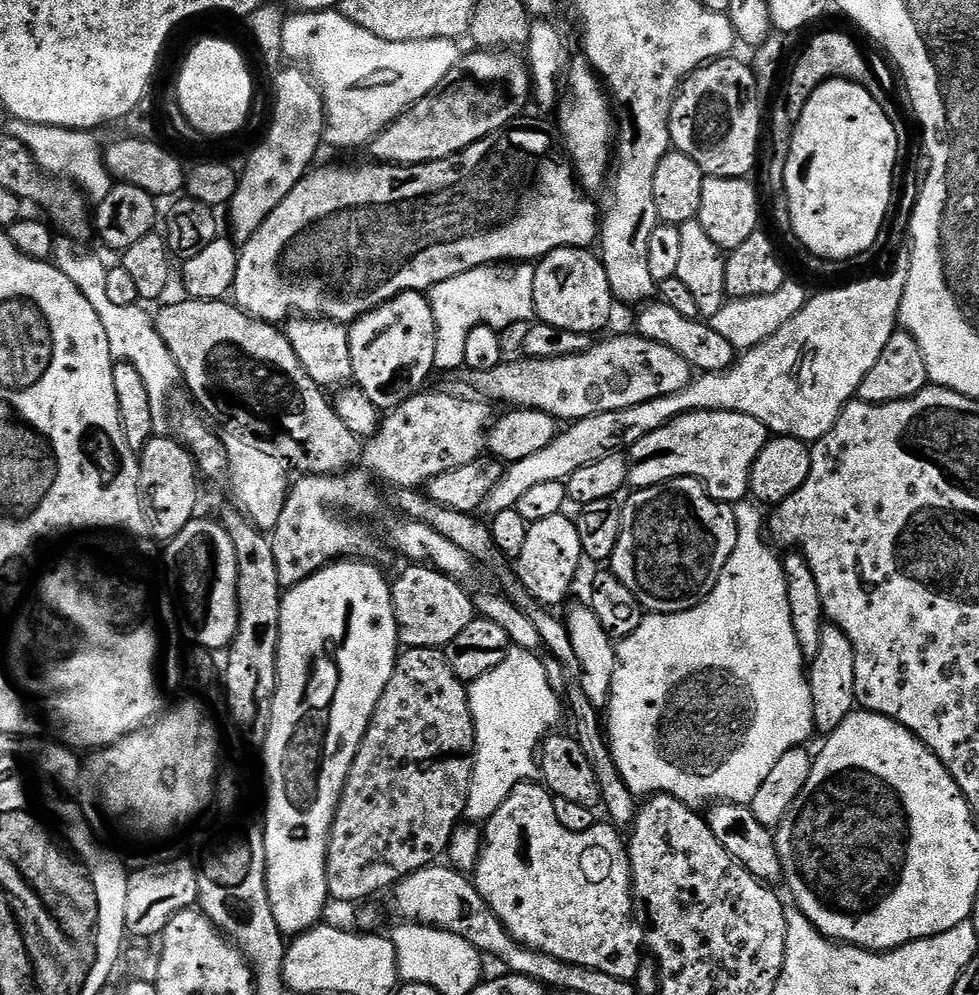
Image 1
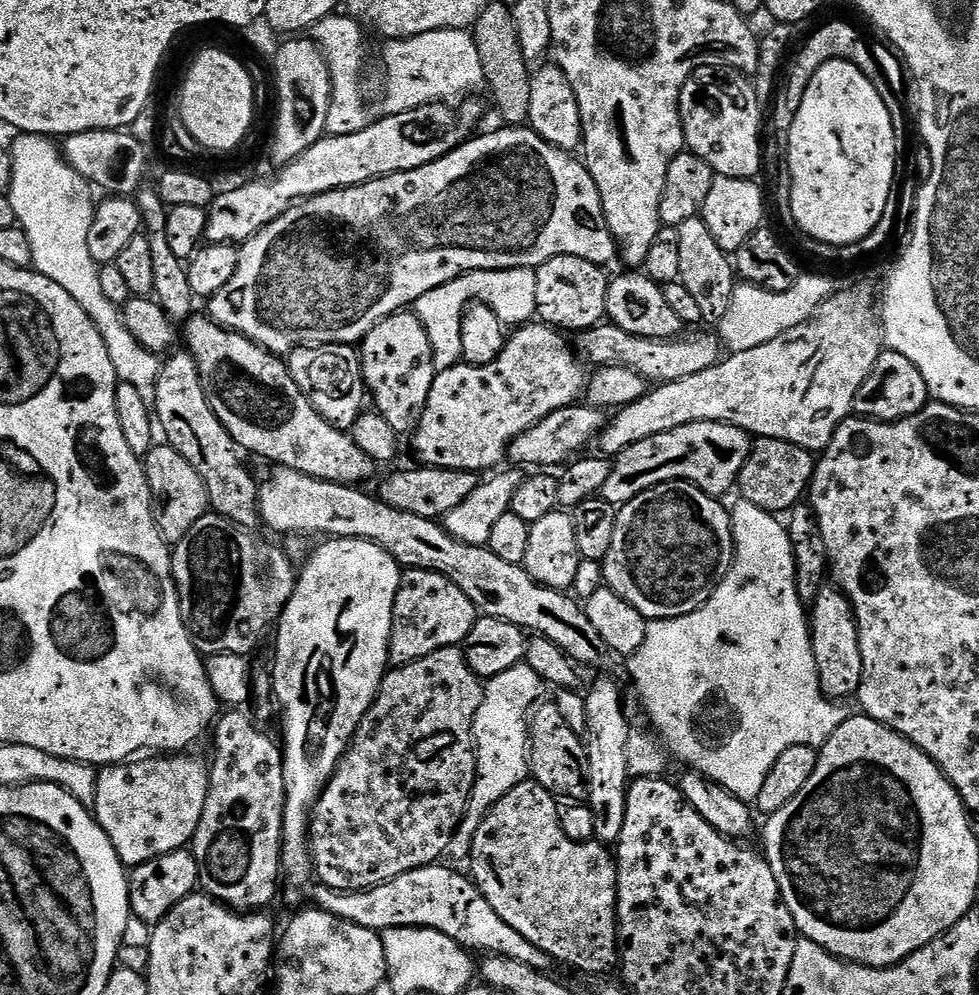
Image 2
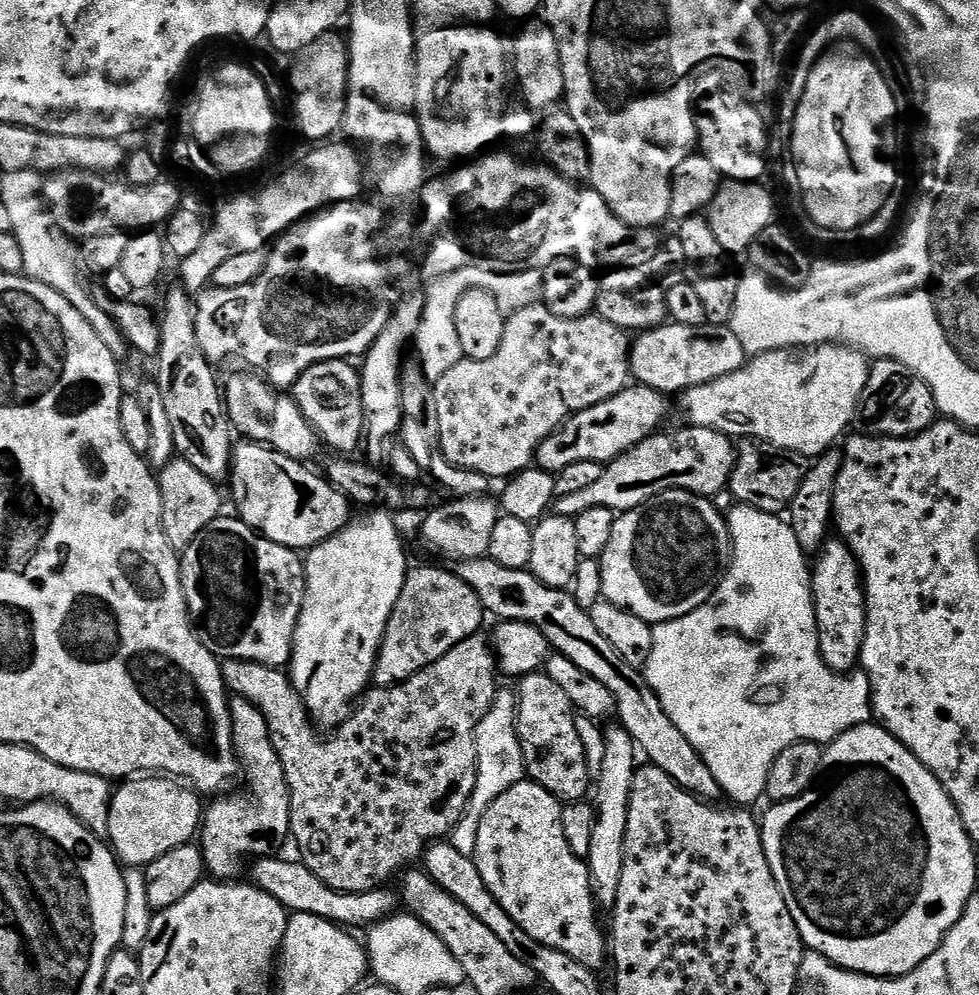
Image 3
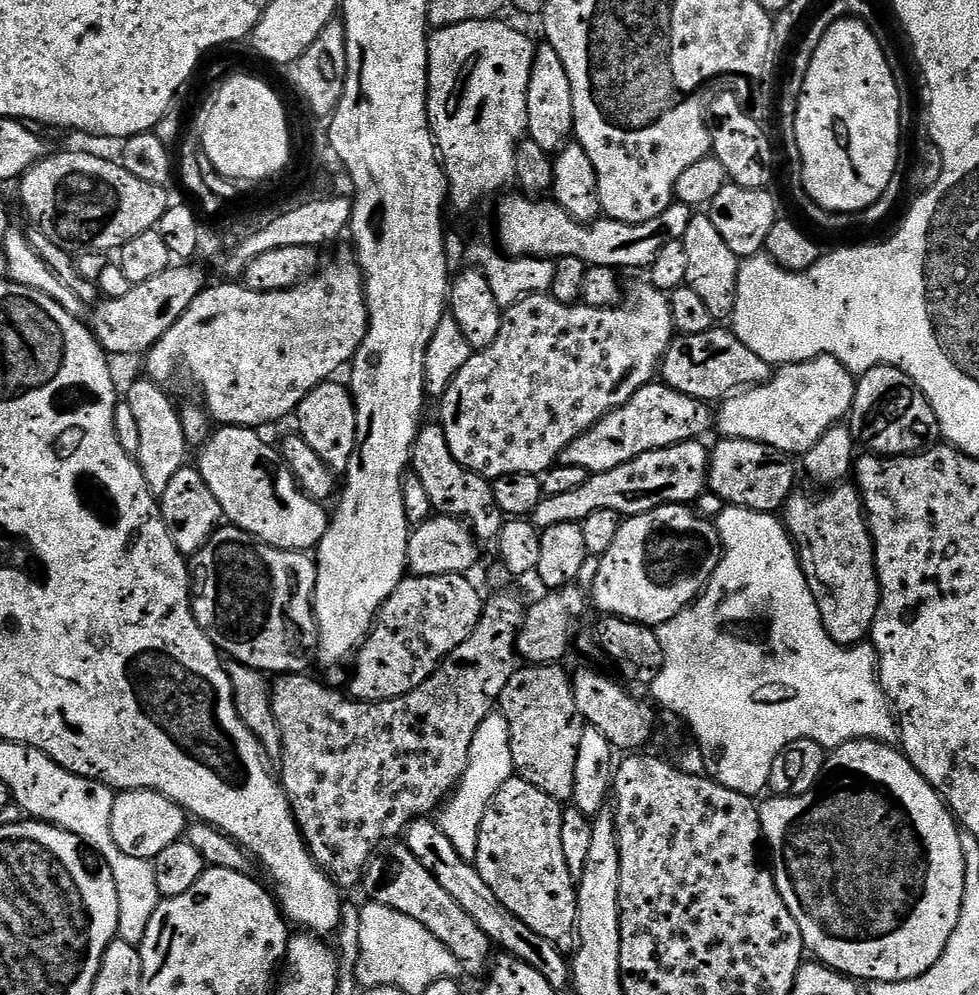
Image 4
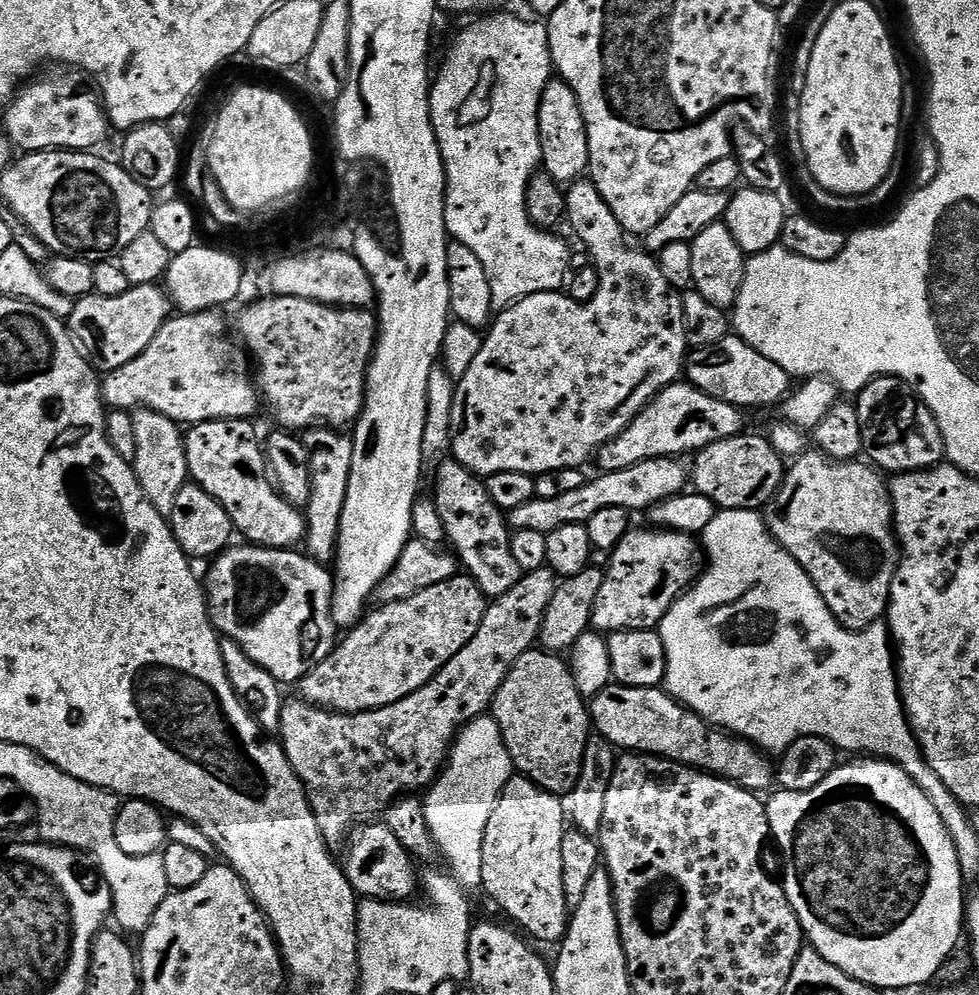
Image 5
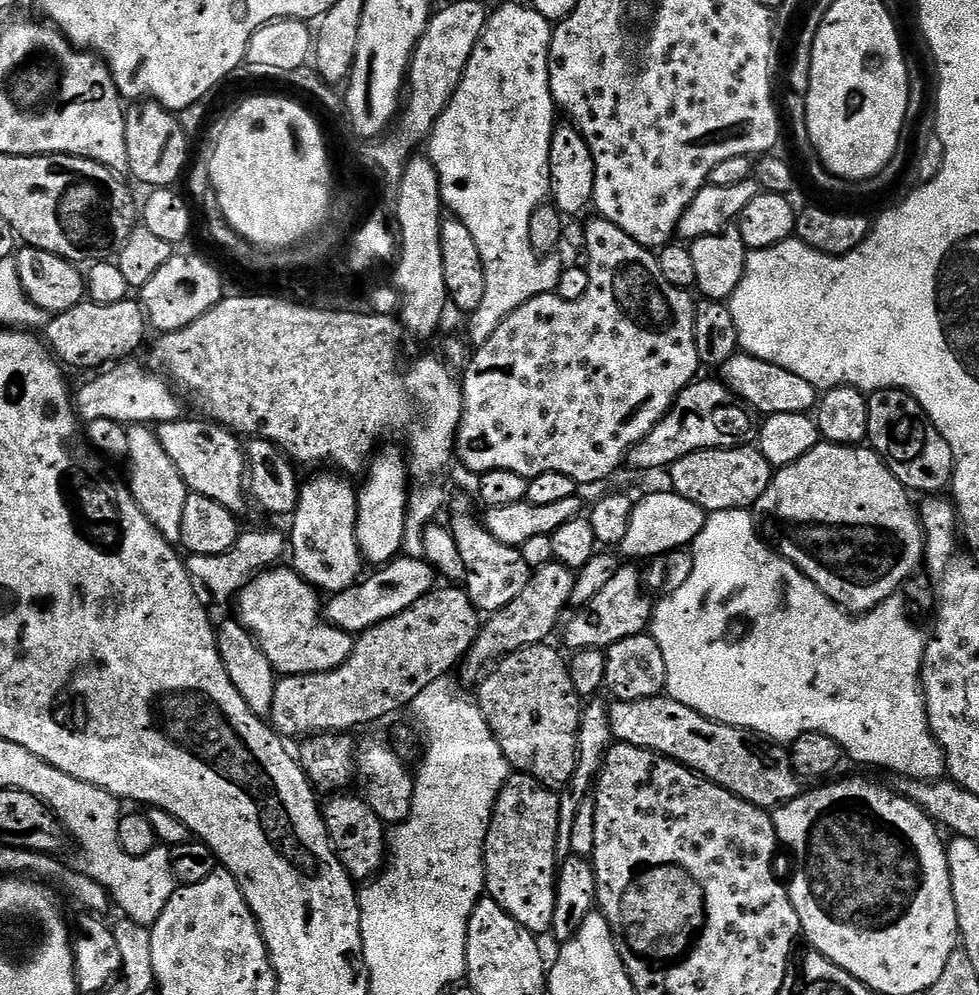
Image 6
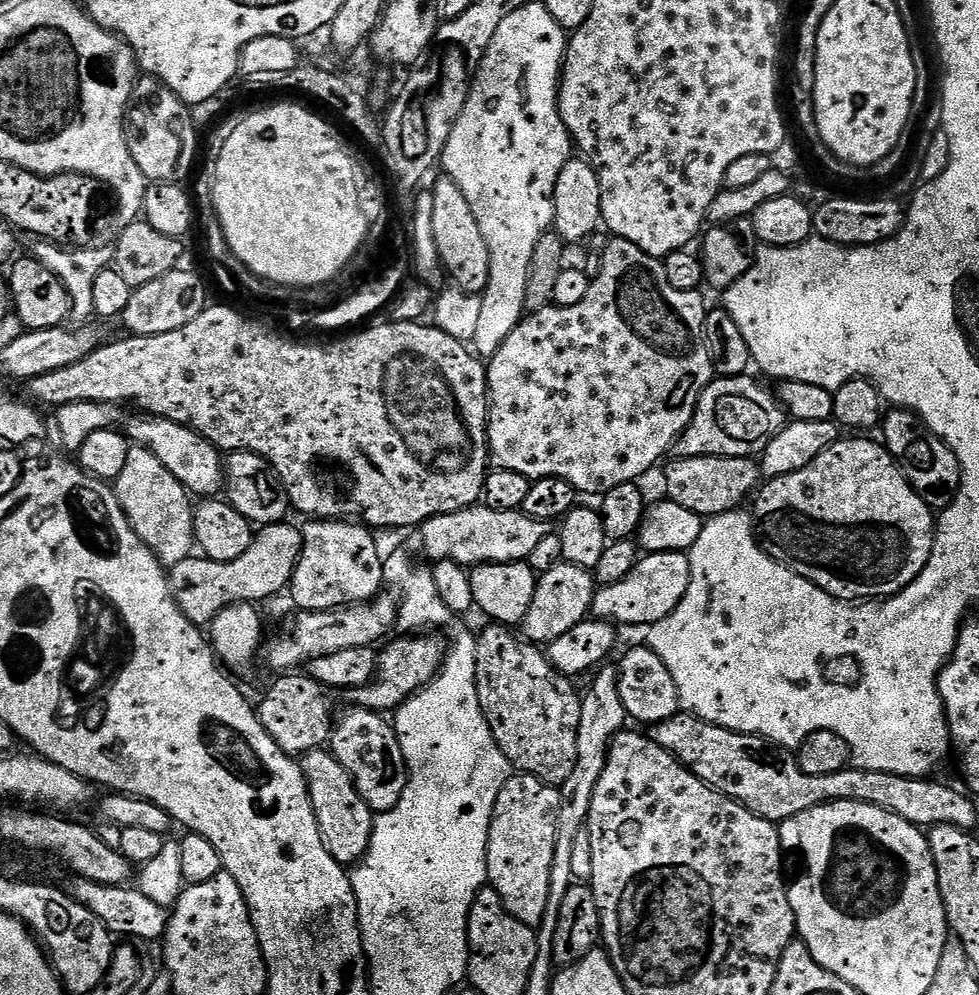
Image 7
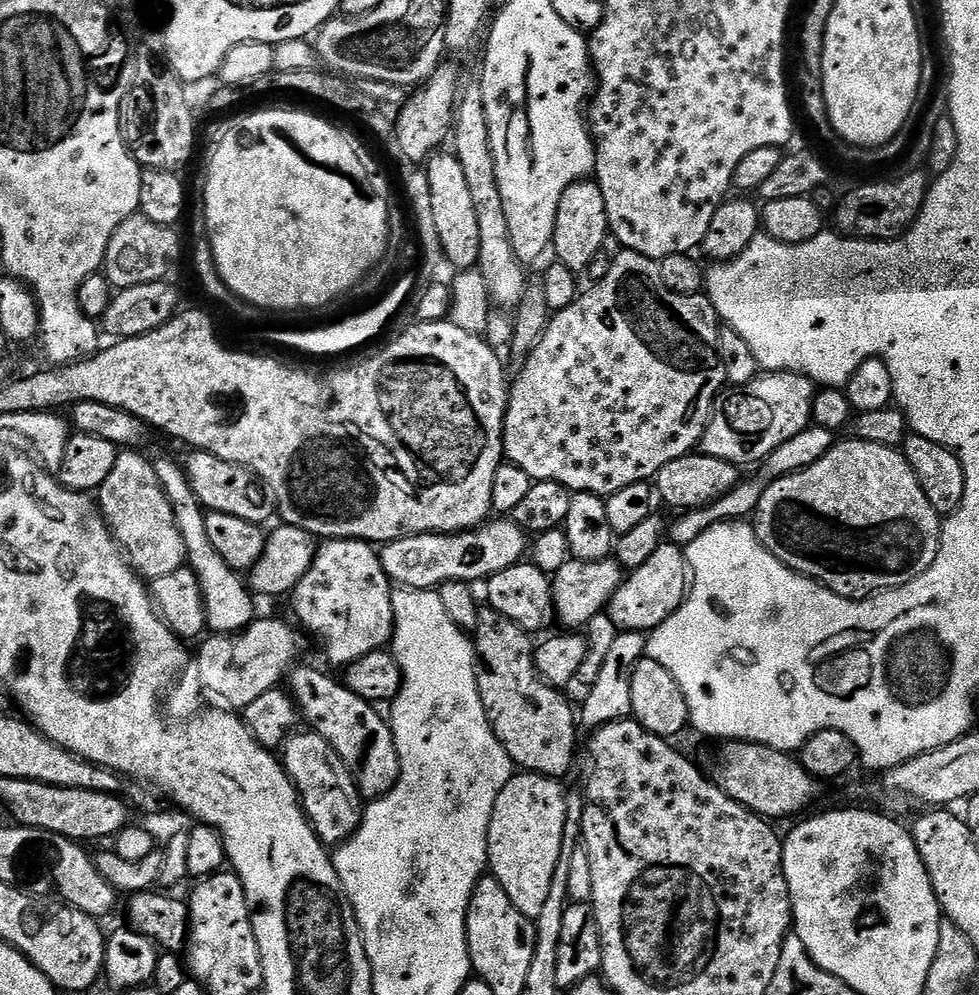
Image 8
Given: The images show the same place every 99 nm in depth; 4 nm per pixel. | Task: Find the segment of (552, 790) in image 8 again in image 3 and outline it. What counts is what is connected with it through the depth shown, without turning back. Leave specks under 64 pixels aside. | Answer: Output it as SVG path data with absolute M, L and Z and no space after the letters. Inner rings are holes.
M527 778L519 780L506 790L506 794L494 798L486 814L482 814L474 859L478 874L482 874L482 882L486 882L490 894L494 894L502 910L506 910L506 914L510 914L510 918L514 918L514 922L530 934L530 938L538 938L538 942L554 950L562 950L562 954L570 954L570 958L582 962L582 966L600 970L604 960L606 964L609 959L610 944L596 917L598 905L592 895L587 863L574 854L574 850L570 850L570 842L566 842L566 834L562 830L563 809L564 804L542 786Z

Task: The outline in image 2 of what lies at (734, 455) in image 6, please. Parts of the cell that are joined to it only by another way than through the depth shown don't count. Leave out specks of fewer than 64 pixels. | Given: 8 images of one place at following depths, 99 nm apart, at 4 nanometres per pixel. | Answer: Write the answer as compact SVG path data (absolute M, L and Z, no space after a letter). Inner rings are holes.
M762 436L753 443L752 452L740 471L738 483L745 500L754 502L754 506L773 514L788 514L805 499L816 461L817 457L813 453L807 452L802 446L794 446L794 442Z

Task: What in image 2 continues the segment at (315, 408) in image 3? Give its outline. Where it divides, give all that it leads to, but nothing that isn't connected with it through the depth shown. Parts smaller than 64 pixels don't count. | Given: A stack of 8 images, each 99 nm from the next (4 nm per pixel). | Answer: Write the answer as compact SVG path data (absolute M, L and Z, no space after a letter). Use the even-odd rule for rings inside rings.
M322 344L296 348L286 360L294 382L308 396L308 400L336 428L350 430L362 414L366 400L366 385L360 369L360 354L350 344Z

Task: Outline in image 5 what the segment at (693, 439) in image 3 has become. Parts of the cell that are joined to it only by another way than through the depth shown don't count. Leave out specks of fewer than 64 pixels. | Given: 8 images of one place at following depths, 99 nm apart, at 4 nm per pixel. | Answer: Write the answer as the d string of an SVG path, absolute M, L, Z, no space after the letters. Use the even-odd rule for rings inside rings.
M667 456L626 466L626 470L606 472L597 475L597 480L589 479L578 490L570 490L558 498L536 498L526 502L526 506L518 506L513 512L507 513L506 519L515 530L538 530L547 534L558 530L558 526L587 525L588 520L594 518L598 510L606 510L606 506L627 508L632 514L644 512L685 491L690 472L680 464L683 463L679 459Z

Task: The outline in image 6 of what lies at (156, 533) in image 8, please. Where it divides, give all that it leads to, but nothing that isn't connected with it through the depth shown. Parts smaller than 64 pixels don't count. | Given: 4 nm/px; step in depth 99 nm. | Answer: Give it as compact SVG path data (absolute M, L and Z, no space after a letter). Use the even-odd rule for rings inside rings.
M146 424L127 425L128 437L130 438L130 450L126 467L128 476L126 483L132 490L132 497L138 502L142 514L166 538L169 544L180 544L182 534L182 514L186 507L186 498L190 494L188 483L178 474L178 466L170 462L170 454L162 450L162 442L158 442L155 427Z

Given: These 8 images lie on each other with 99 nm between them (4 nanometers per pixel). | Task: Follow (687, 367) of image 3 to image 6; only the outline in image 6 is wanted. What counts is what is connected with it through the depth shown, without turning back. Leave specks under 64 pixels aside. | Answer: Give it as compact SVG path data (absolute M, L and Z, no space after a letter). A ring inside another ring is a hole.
M737 351L735 356L731 356L725 362L718 372L719 379L726 385L732 393L739 396L749 408L756 409L757 413L763 414L765 417L776 414L804 414L811 413L818 404L818 390L810 382L806 382L806 378L801 378L799 374L790 374L790 370L786 370L782 366L774 366L770 362L766 362L757 356L749 356L747 352Z

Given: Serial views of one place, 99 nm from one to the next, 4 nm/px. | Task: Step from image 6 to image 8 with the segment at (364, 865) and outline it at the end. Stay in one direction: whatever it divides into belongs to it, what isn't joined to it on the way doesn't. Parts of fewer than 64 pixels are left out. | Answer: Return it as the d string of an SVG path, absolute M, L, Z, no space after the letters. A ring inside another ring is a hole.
M300 730L284 741L283 752L283 766L288 771L292 785L296 787L296 793L300 795L304 814L320 843L325 846L345 844L362 822L366 801L346 762L338 758L338 750L334 750L334 746L330 746L330 742L316 732Z

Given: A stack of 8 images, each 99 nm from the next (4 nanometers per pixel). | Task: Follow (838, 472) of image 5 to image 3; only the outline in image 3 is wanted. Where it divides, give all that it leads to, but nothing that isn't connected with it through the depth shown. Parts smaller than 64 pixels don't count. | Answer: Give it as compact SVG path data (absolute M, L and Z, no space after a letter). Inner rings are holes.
M839 538L825 540L815 553L812 573L812 611L816 614L816 633L820 653L832 672L845 674L860 663L860 651L864 645L866 606L864 605L864 582L860 563L847 544Z

